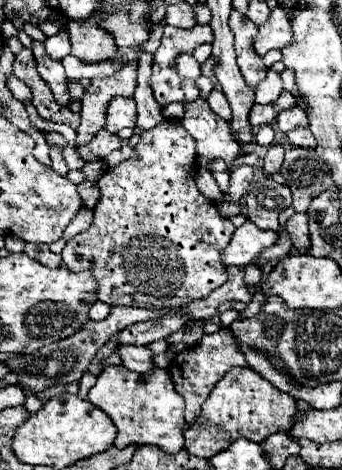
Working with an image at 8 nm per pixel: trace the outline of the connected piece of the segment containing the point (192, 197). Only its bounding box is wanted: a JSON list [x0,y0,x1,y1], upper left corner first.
[62,121,236,311]

